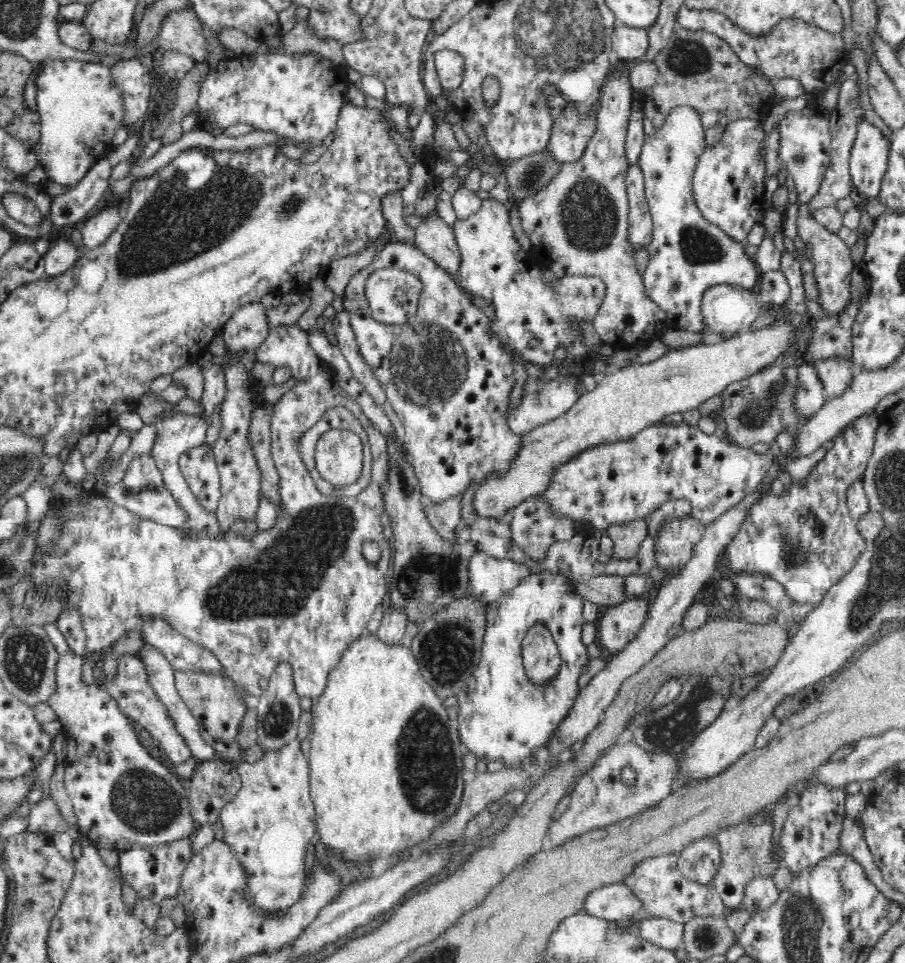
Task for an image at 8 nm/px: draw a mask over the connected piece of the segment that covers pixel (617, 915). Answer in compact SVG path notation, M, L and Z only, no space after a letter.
M614 883L590 892L584 904L590 916L606 921L624 922L642 913L642 901L626 883Z

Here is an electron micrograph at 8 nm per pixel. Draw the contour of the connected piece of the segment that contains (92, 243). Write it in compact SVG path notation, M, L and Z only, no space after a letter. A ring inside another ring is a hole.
M117 207L99 210L97 214L87 217L78 225L83 246L89 250L106 242L120 222L120 212Z

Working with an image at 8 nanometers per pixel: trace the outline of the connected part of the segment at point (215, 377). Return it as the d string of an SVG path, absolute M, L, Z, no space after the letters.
M212 365L204 370L204 392L199 400L202 408L201 419L211 422L216 406L223 401L226 394L226 376L222 368Z

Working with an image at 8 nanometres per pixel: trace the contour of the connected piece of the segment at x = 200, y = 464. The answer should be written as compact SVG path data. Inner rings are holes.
M204 444L184 452L180 456L179 467L191 494L208 512L217 512L221 482L213 448Z

